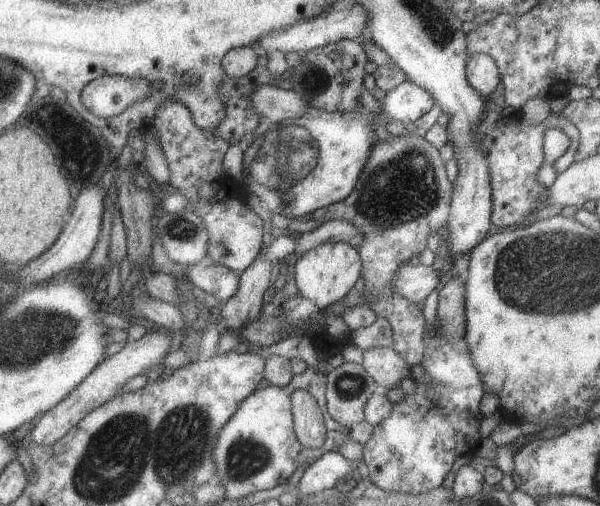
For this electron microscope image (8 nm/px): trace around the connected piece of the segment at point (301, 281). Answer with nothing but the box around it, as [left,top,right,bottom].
[295,243,362,311]

